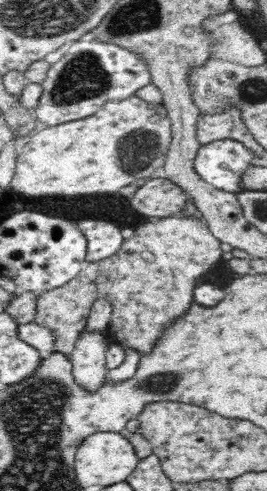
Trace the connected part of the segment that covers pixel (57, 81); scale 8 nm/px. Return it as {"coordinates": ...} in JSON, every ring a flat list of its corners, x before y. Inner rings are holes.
{"coordinates":[[79,39,60,60,50,65,47,78,42,82,43,92,35,108,35,118,47,126,87,118,106,103,130,98,151,83,148,60,142,54,113,42]]}

